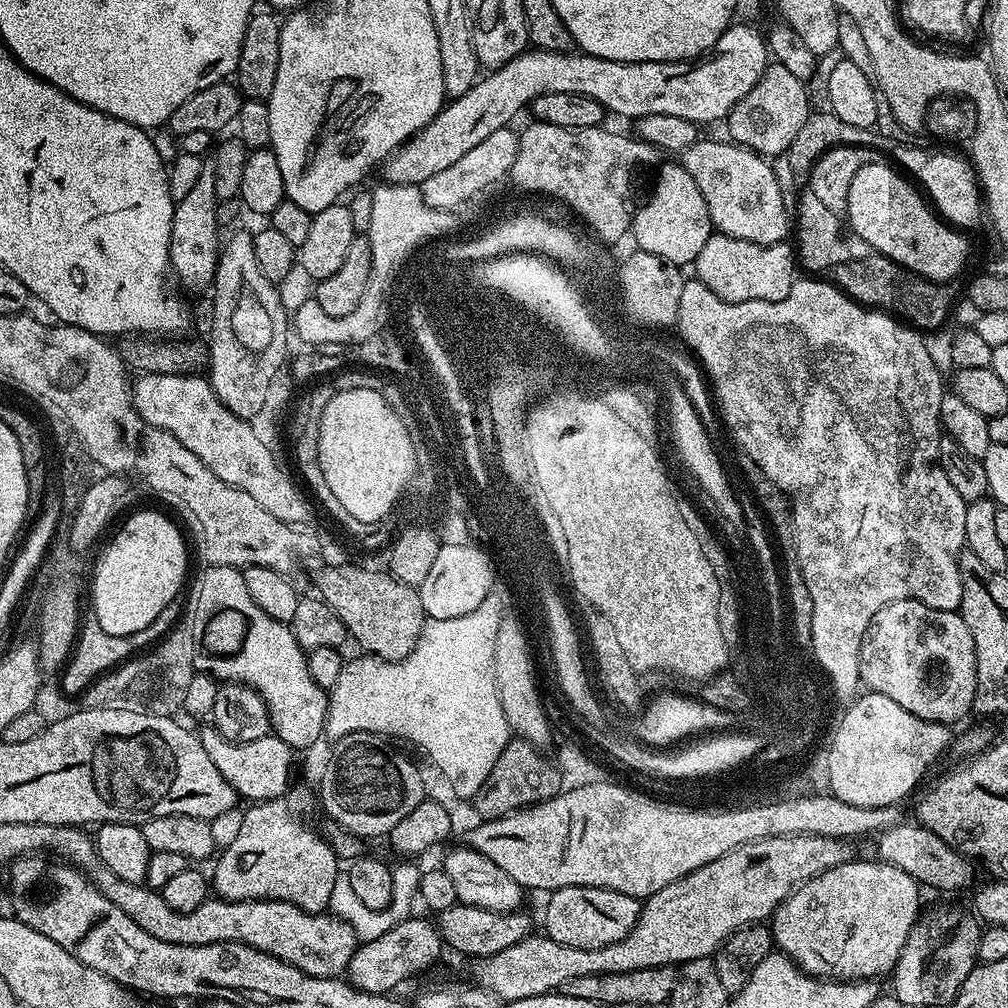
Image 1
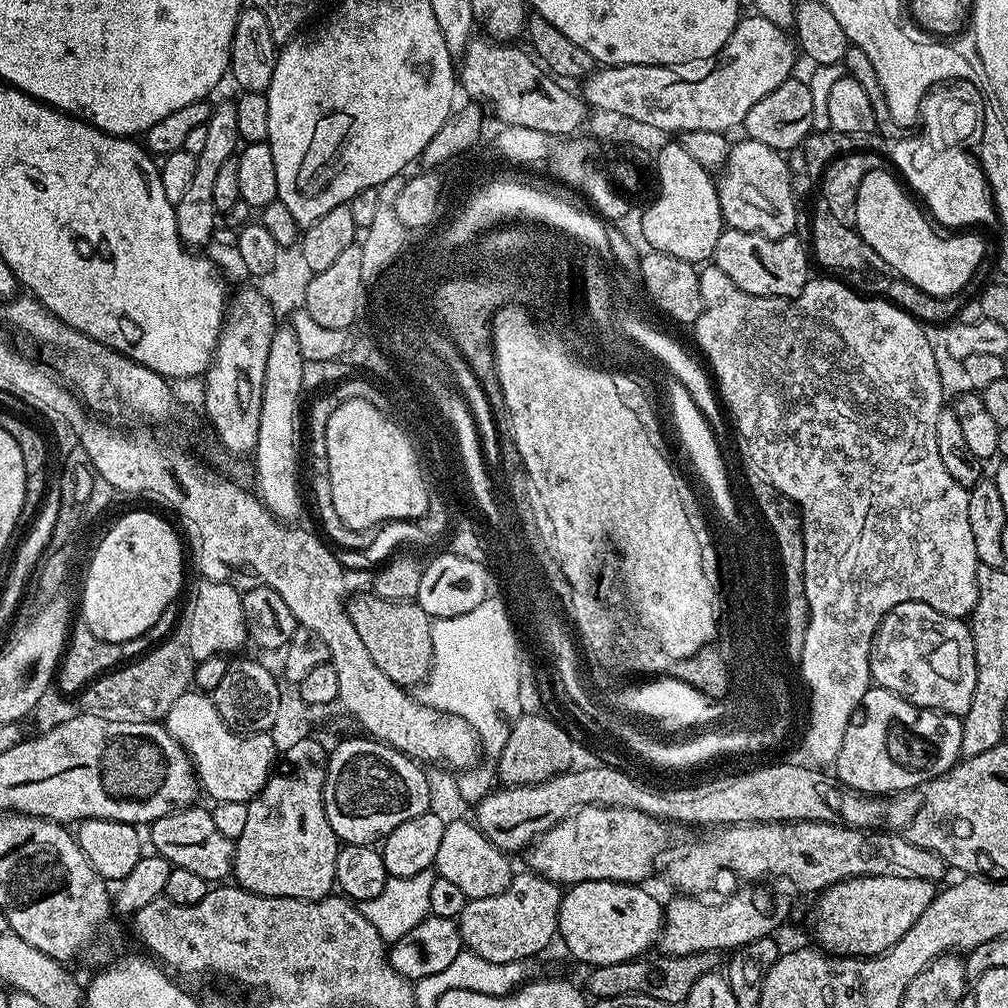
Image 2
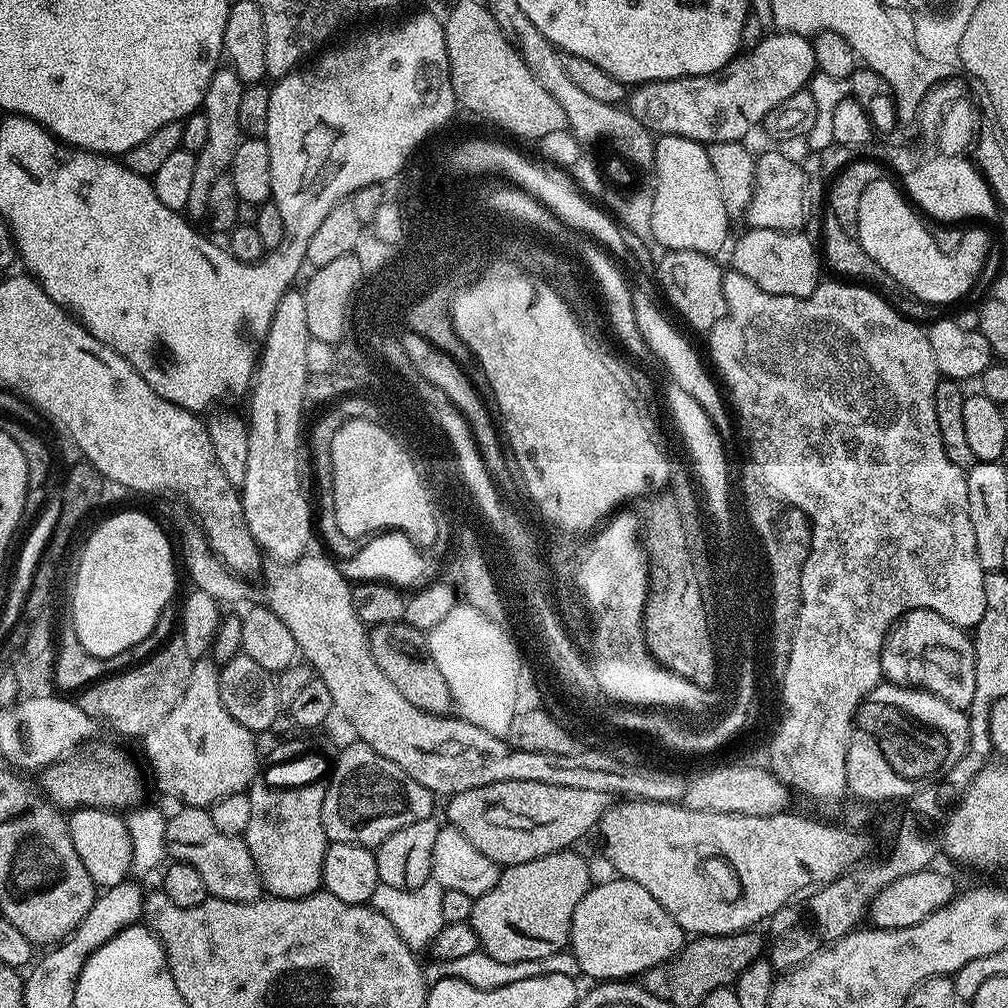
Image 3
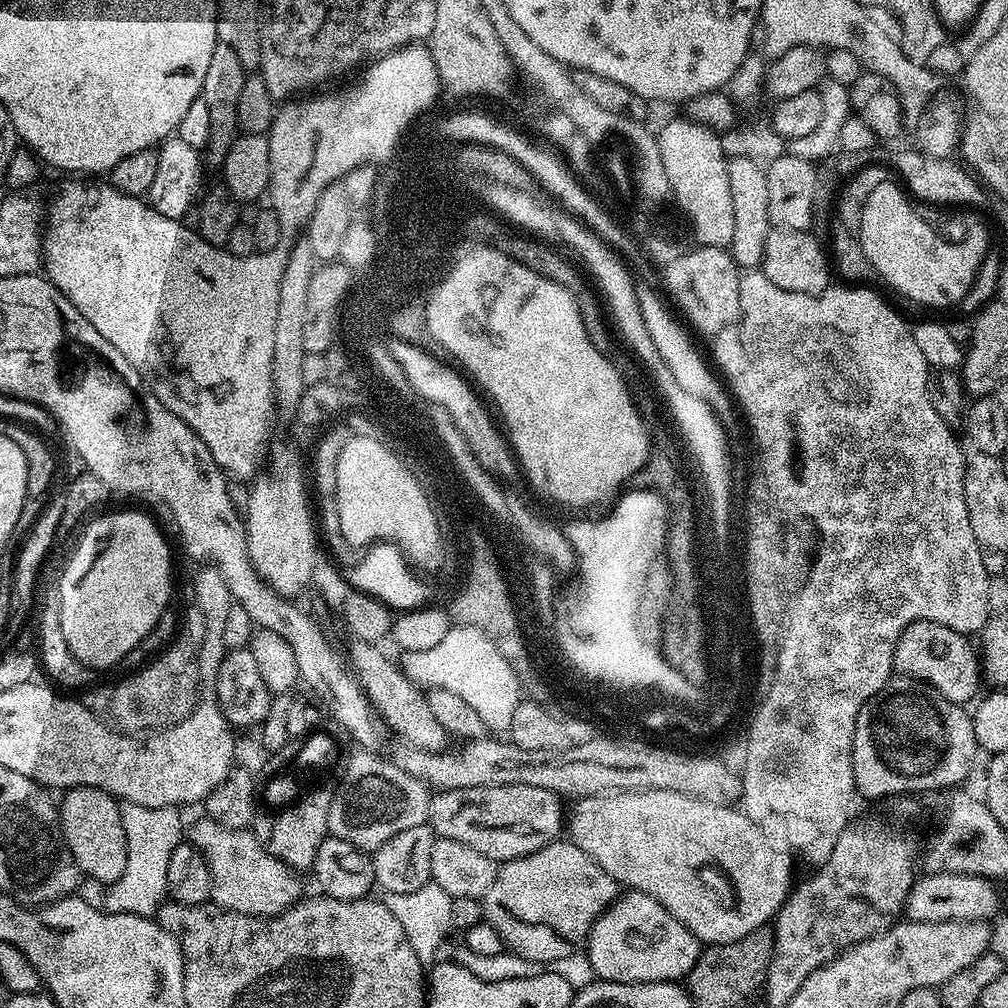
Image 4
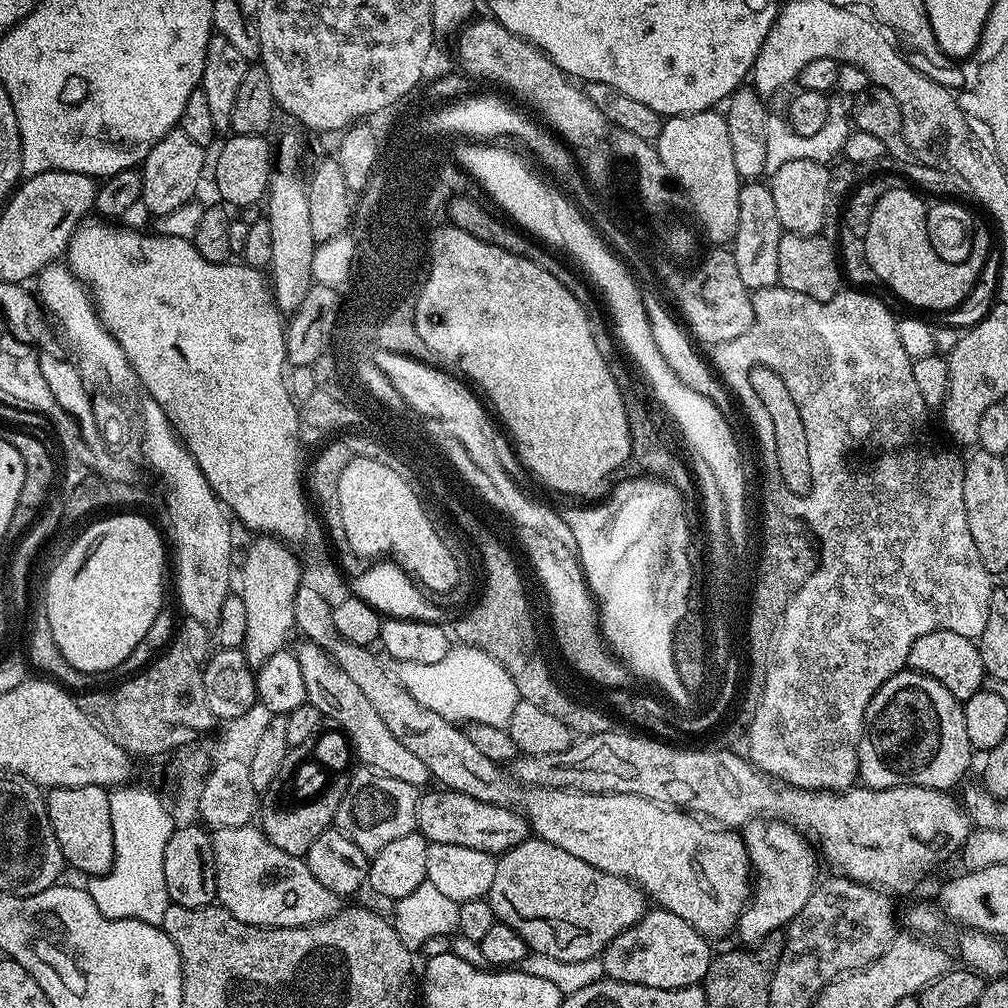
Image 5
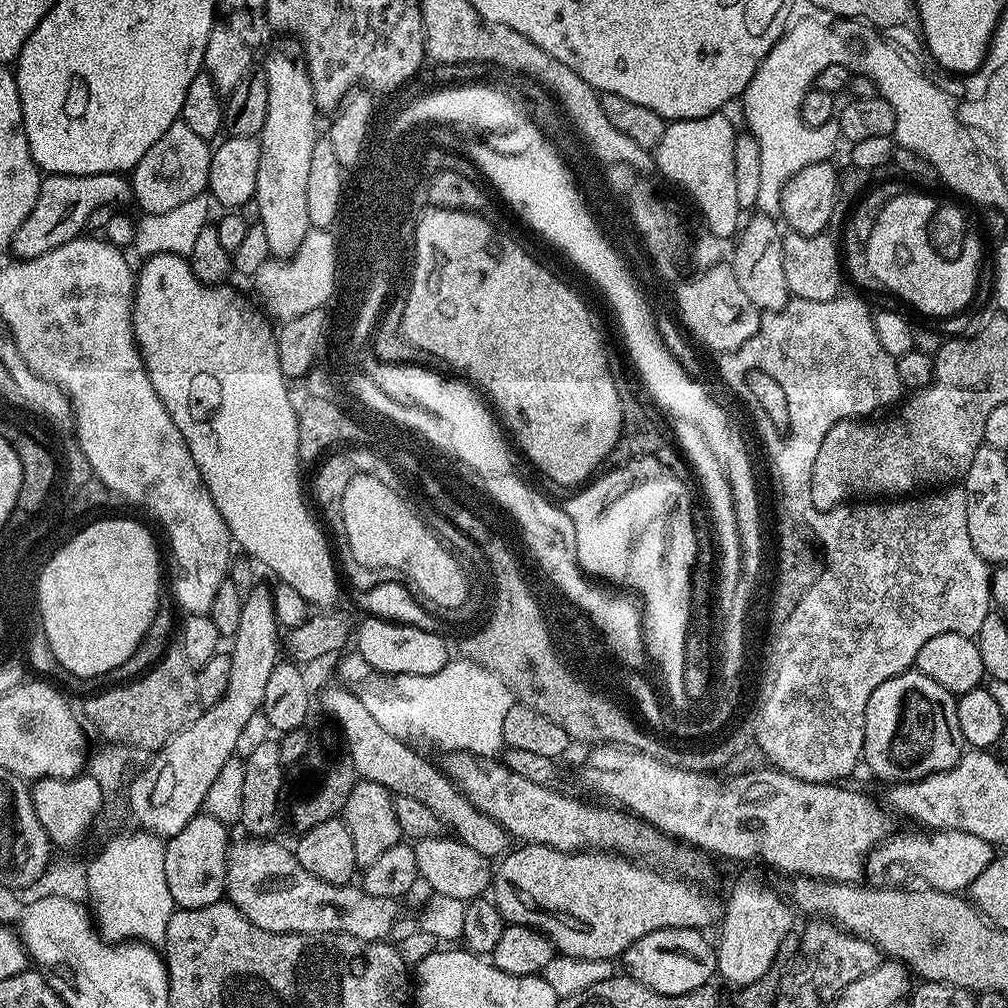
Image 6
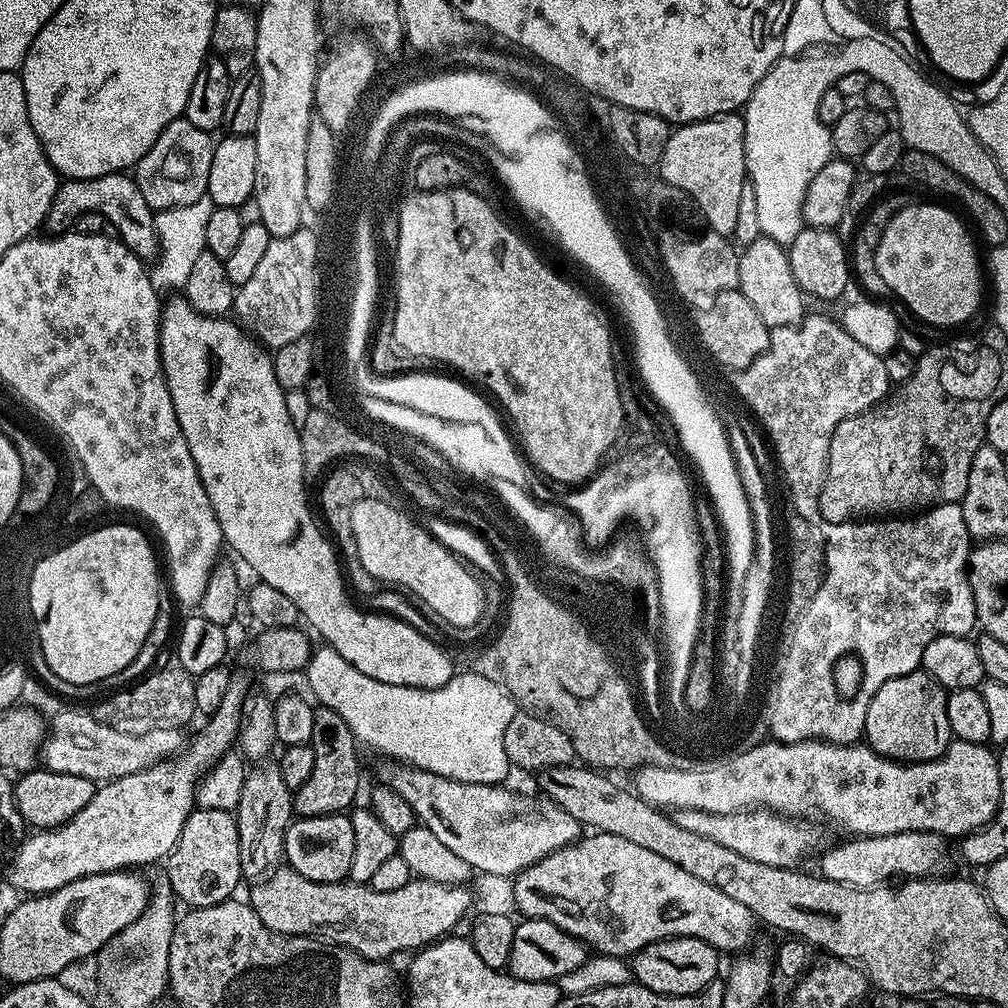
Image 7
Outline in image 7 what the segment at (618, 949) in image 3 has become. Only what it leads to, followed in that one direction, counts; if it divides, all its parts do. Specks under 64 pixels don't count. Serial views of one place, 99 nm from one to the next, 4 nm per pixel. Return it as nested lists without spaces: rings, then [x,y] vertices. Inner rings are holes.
[[[674,936],[646,946],[631,957],[630,967],[635,983],[667,996],[693,996],[711,980],[717,979],[721,957],[715,948],[693,936]]]

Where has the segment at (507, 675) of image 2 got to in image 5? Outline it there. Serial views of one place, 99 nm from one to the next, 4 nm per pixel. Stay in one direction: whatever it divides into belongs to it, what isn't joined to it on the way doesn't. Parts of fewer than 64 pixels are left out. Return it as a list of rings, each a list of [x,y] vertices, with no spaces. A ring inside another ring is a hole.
[[[467,646],[449,647],[446,658],[429,664],[403,665],[402,683],[414,702],[453,722],[507,728],[518,699],[514,678],[505,676],[496,664]]]

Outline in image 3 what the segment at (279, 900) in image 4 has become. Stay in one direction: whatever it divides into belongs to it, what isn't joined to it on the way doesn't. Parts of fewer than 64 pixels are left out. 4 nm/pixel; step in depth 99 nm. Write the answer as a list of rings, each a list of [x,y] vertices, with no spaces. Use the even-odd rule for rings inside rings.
[[[177,807],[173,816],[167,817],[166,844],[167,855],[173,861],[194,866],[206,882],[209,897],[234,902],[250,902],[262,896],[260,872],[256,869],[254,858],[246,846],[243,836],[222,834],[214,826],[214,818],[208,808]]]

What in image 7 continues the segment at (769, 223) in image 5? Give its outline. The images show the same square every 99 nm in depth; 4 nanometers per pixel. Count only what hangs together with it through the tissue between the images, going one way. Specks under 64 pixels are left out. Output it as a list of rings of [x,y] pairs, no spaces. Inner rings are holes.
[[[761,234],[756,241],[748,244],[739,253],[738,290],[758,310],[758,318],[770,330],[782,326],[795,326],[804,319],[805,293],[800,291],[794,278],[794,270],[790,270],[790,258],[785,245],[774,242],[769,236]]]

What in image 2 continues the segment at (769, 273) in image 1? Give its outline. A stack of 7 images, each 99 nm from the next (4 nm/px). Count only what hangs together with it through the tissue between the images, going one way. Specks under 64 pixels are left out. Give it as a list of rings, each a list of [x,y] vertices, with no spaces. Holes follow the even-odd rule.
[[[725,227],[724,233],[718,238],[718,246],[714,246],[711,263],[746,294],[791,298],[797,296],[810,279],[810,252],[805,241],[803,244],[798,237],[793,234],[771,240],[762,234]]]

